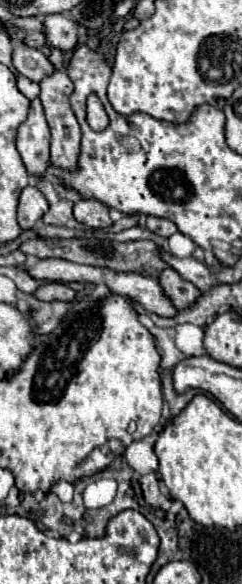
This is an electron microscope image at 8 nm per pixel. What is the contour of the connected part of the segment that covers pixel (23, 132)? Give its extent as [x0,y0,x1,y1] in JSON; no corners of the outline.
[16,99,50,177]

